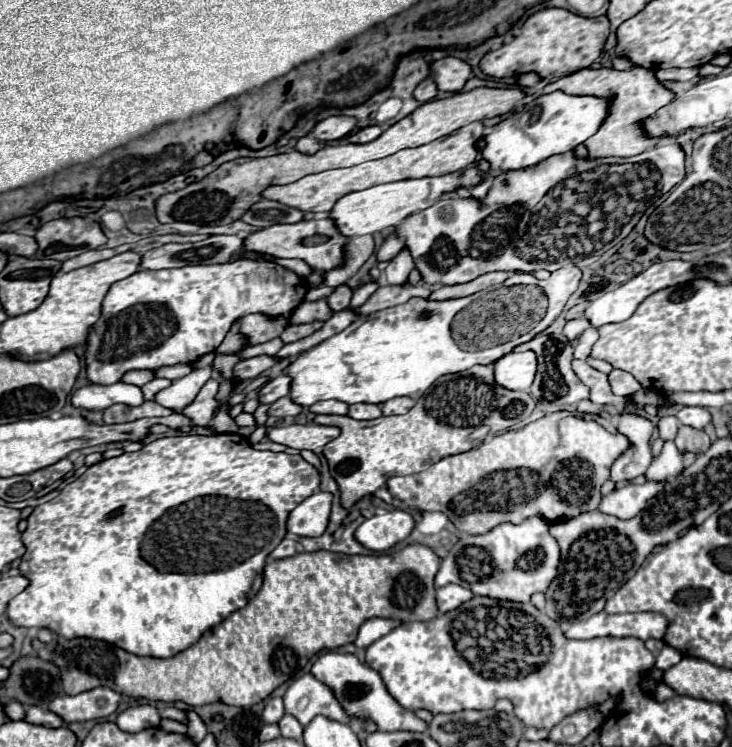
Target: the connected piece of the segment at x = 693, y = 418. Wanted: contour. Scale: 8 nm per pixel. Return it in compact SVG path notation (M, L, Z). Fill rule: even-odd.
M685 406L681 408L677 414L681 424L691 426L691 428L705 428L711 422L711 414L707 408L699 408L699 406Z

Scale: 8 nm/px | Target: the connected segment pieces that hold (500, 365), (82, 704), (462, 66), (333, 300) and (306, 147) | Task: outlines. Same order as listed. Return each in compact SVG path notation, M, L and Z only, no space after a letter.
M531 350L509 352L495 364L495 380L507 390L529 390L537 372L537 358Z
M99 686L75 696L57 696L51 702L51 712L55 712L65 724L85 722L85 720L101 720L117 710L119 694L109 690L107 686Z
M447 56L433 62L429 72L441 92L459 92L471 76L471 66L459 58Z
M347 284L337 286L337 288L333 290L333 294L329 296L329 306L331 306L333 310L343 310L343 308L349 306L349 302L351 302L351 288L349 288Z
M303 136L303 138L299 138L299 142L297 142L295 148L299 152L303 152L303 154L315 154L321 148L321 142L315 140L313 136Z

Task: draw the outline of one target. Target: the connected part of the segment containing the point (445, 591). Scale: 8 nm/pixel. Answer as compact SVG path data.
M449 584L437 590L437 608L441 614L445 614L449 610L455 610L469 598L473 598L471 590L465 590L463 586L457 586L457 584Z

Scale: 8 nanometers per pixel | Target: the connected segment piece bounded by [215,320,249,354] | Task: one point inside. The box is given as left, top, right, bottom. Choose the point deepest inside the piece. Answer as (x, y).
(234, 342)

